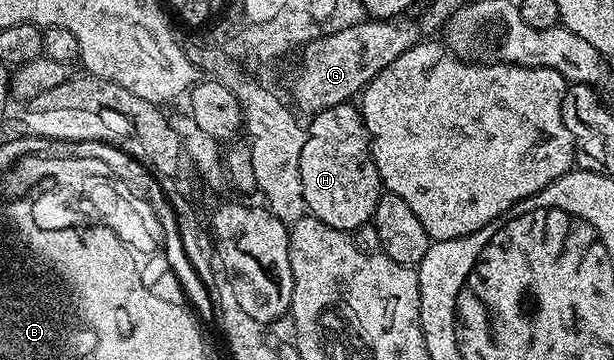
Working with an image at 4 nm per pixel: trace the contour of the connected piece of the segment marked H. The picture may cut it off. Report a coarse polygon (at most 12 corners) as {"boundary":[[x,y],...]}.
{"boundary":[[356,104],[312,114],[299,175],[327,227],[373,220],[383,186]]}

